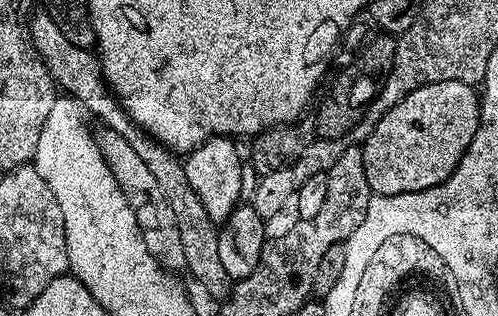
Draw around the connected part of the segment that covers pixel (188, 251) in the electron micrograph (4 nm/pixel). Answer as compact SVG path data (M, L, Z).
M43 16L37 17L33 25L33 37L37 41L37 47L41 49L42 56L53 69L53 75L65 84L66 88L73 89L85 104L89 105L91 112L97 112L94 121L100 122L104 127L115 130L115 134L121 134L127 140L128 145L143 158L143 163L151 170L157 185L161 187L163 198L167 198L167 206L175 214L175 222L179 222L179 239L183 241L183 258L185 268L195 279L201 283L201 288L209 296L228 297L231 291L231 281L227 270L223 270L223 262L219 259L219 231L218 225L210 219L203 210L203 202L199 202L199 194L191 190L191 182L187 182L185 165L179 157L166 155L164 149L157 148L156 144L149 143L141 133L136 133L132 124L125 123L120 108L113 105L113 101L102 92L101 79L97 75L97 67L93 60L86 56L85 52L73 48L69 41L62 37L57 28L53 27Z

